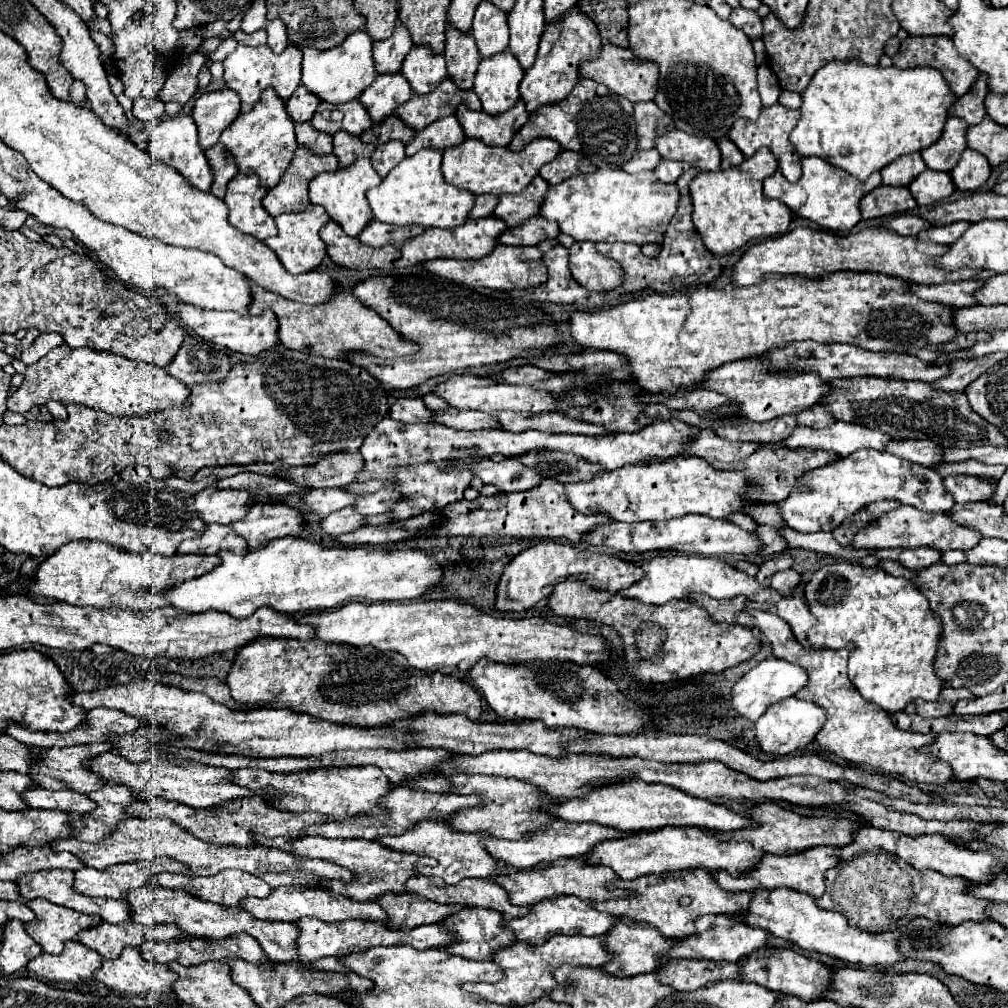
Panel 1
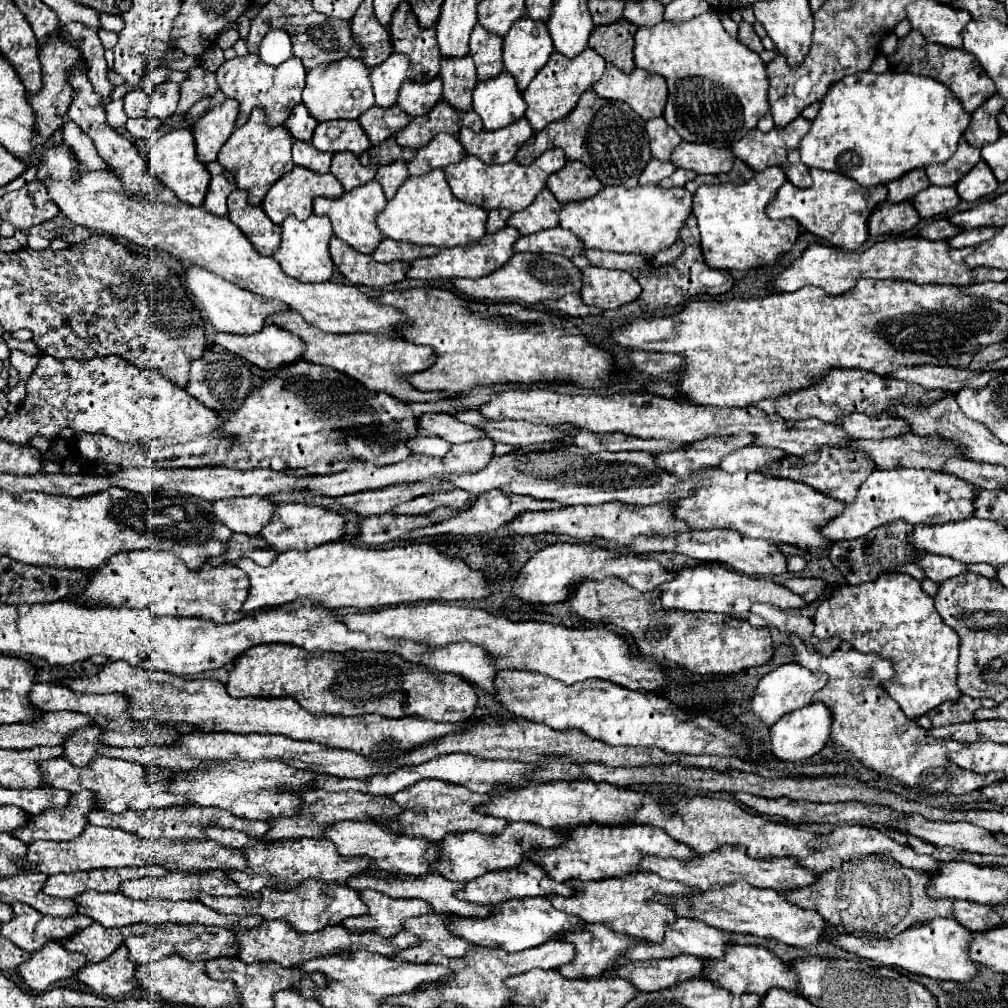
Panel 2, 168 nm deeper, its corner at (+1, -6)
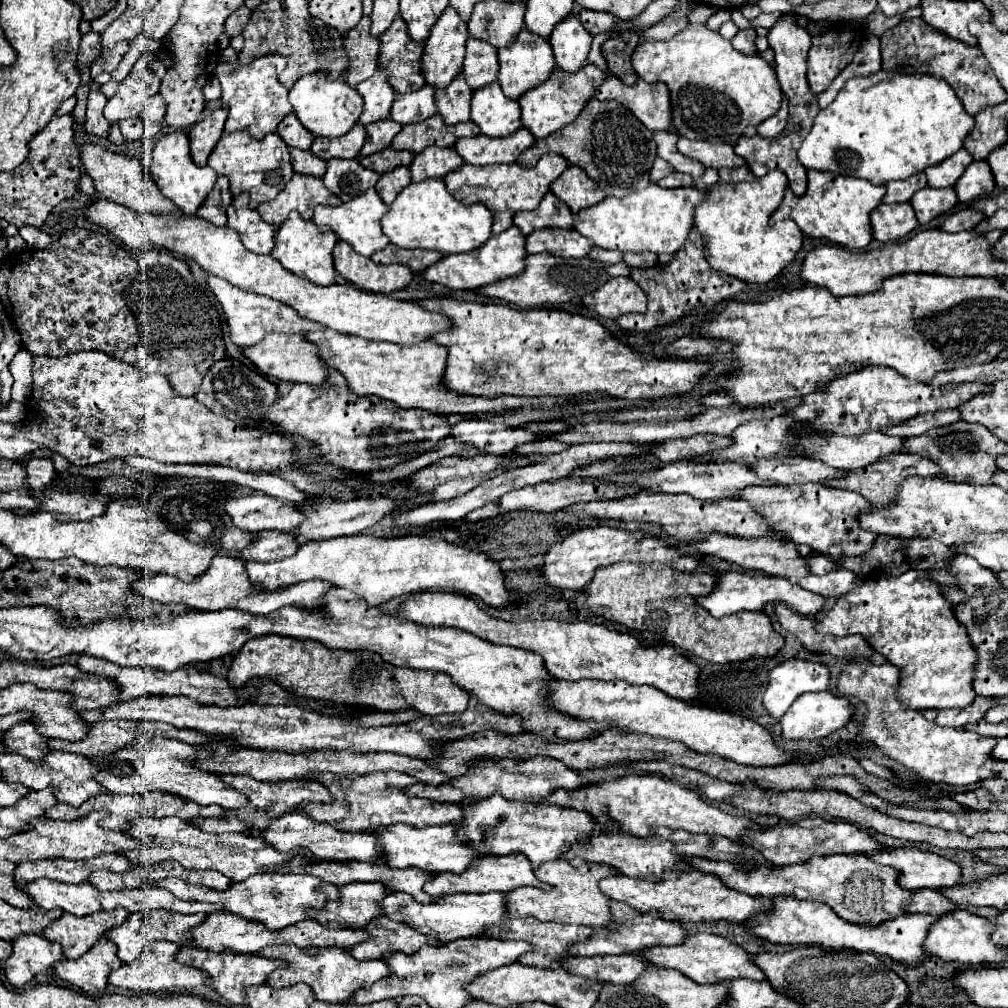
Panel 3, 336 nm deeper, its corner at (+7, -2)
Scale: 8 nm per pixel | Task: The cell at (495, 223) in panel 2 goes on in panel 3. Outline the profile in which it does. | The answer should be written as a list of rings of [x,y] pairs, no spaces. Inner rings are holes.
[[[509,209],[495,211],[493,213],[493,233],[501,233],[507,227],[511,227],[511,219],[513,219],[513,211],[509,211]]]

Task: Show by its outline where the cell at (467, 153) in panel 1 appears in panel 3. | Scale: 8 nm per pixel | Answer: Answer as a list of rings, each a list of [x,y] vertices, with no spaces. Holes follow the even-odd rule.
[[[545,153],[539,163],[531,169],[521,167],[517,163],[503,163],[503,165],[487,165],[487,167],[475,167],[475,165],[463,165],[463,169],[455,171],[455,173],[447,173],[447,177],[443,177],[449,193],[465,203],[483,203],[487,205],[491,211],[525,211],[525,209],[535,209],[541,201],[541,197],[549,191],[549,185],[563,173],[563,169],[567,167],[567,161],[557,155],[557,153]]]

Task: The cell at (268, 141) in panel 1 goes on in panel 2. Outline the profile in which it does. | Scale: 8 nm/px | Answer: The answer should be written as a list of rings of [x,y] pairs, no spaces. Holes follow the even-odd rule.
[[[253,109],[251,119],[243,127],[235,129],[233,135],[227,139],[227,143],[221,147],[217,163],[221,163],[229,173],[233,173],[237,187],[249,193],[251,205],[261,205],[271,185],[295,167],[291,161],[291,145],[293,137],[289,135],[287,129],[283,127],[269,129],[265,125],[263,109]]]

